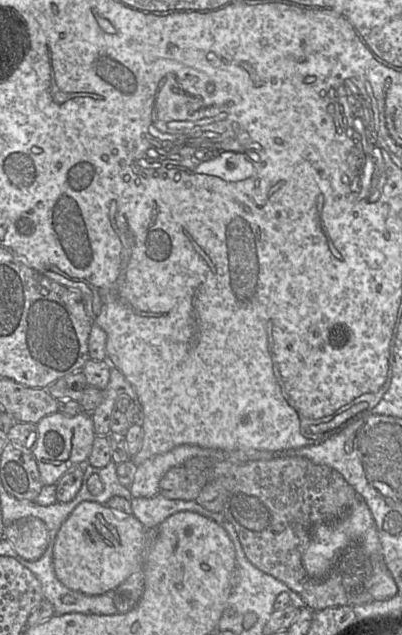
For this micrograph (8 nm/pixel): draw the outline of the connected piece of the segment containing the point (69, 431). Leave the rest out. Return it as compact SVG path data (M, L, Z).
M80 412L74 416L53 413L43 417L37 424L37 441L31 452L36 459L42 484L55 485L72 468L88 462L95 438L94 425L90 413Z

